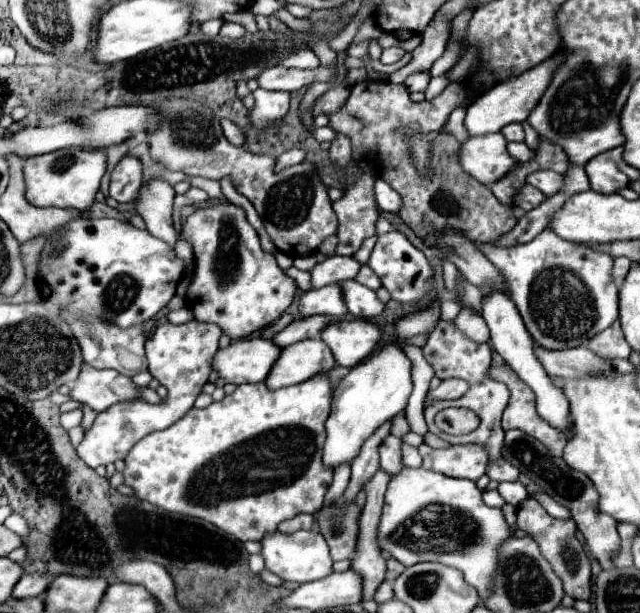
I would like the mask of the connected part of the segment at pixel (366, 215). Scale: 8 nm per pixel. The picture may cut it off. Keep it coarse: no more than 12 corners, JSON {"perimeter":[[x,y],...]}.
{"perimeter":[[376,173],[360,175],[334,203],[336,255],[354,255],[376,235]]}

